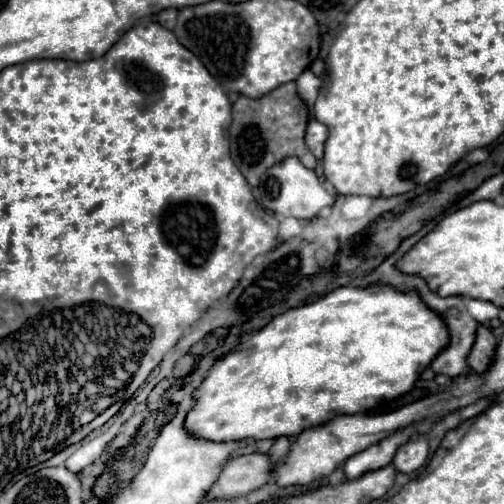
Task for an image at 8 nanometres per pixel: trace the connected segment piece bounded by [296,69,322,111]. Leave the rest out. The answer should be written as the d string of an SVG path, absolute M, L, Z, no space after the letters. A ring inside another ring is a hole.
M306 69L306 71L300 75L300 79L296 79L296 85L298 85L298 93L300 93L302 101L304 101L306 107L312 111L322 81L320 81L310 69Z

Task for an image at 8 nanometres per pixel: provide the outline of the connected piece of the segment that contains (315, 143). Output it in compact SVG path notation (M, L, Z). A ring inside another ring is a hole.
M310 117L304 141L316 159L322 159L322 155L324 155L326 137L328 137L328 127L324 127L324 123L320 123L316 117Z

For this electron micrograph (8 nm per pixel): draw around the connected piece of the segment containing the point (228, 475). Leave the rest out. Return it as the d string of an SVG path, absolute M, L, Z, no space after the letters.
M250 453L230 459L220 473L220 479L208 489L204 501L236 499L242 497L272 479L272 461L264 453Z

